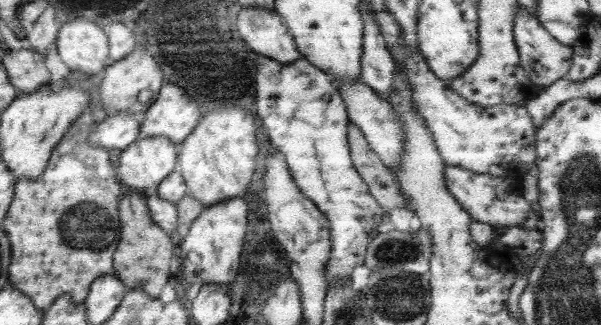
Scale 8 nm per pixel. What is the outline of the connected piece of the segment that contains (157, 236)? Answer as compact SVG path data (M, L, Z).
M129 189L128 194L123 194L119 201L119 215L121 234L117 253L113 257L114 274L123 281L128 289L143 289L150 299L158 299L161 289L170 279L171 258L175 248L169 237L151 219L147 209L145 191Z

